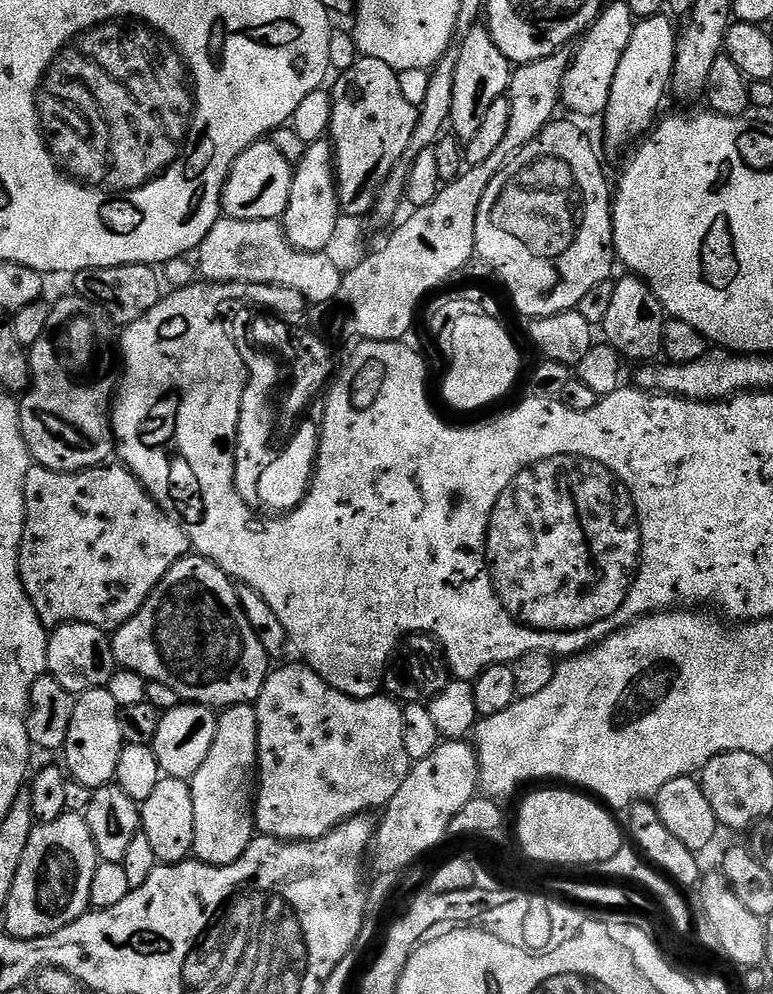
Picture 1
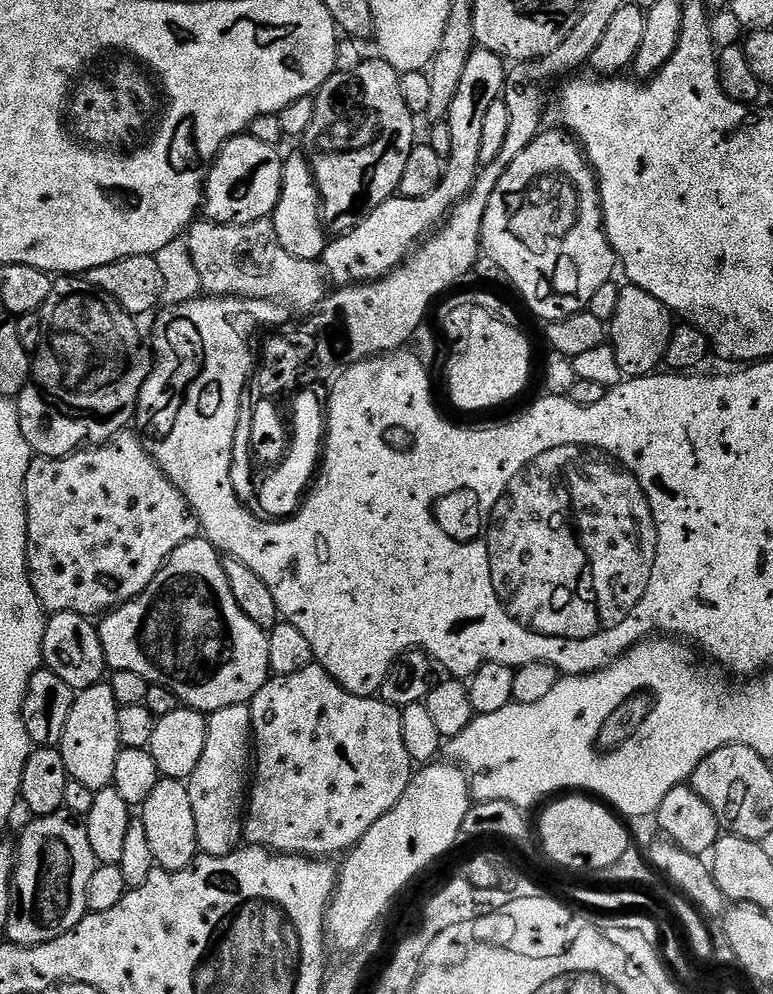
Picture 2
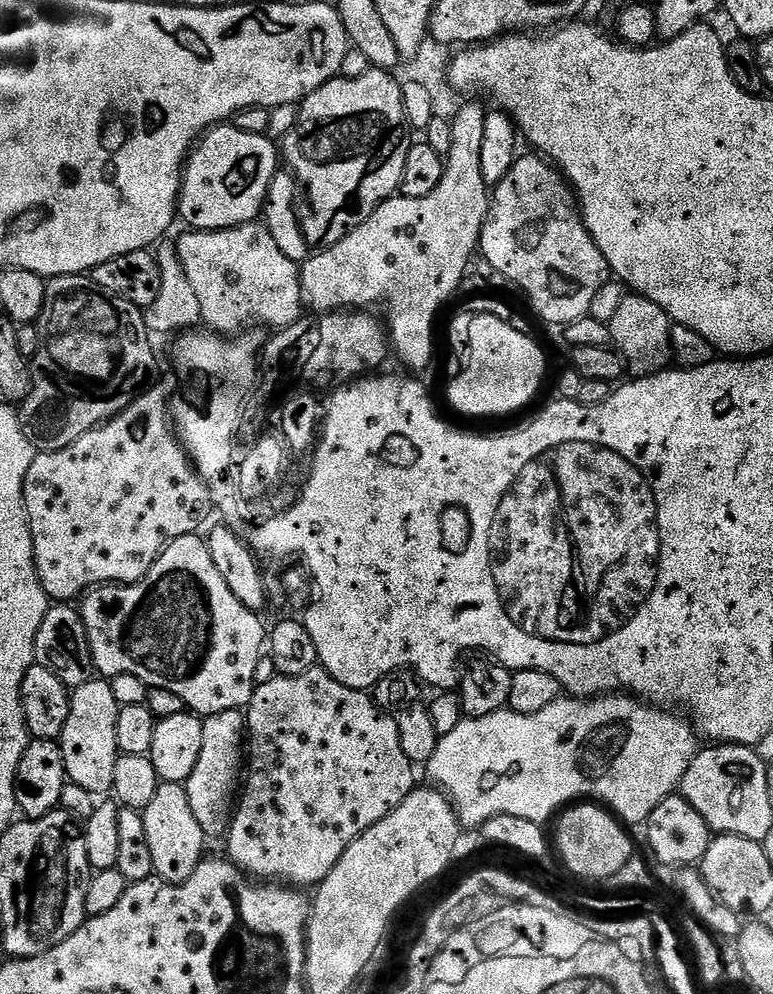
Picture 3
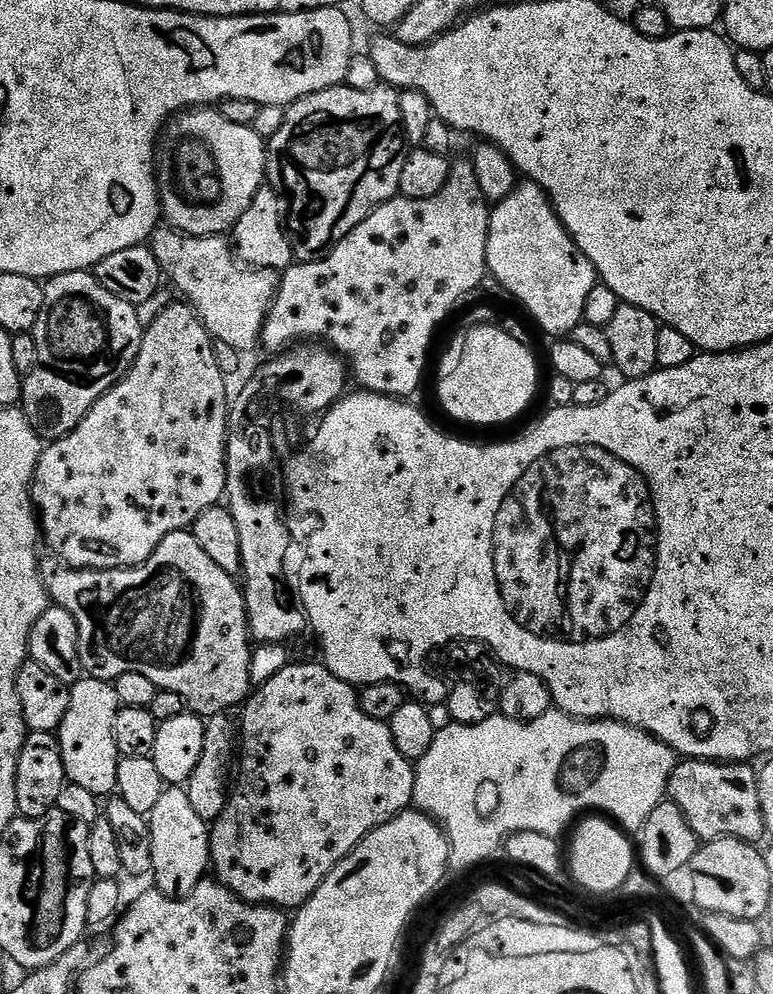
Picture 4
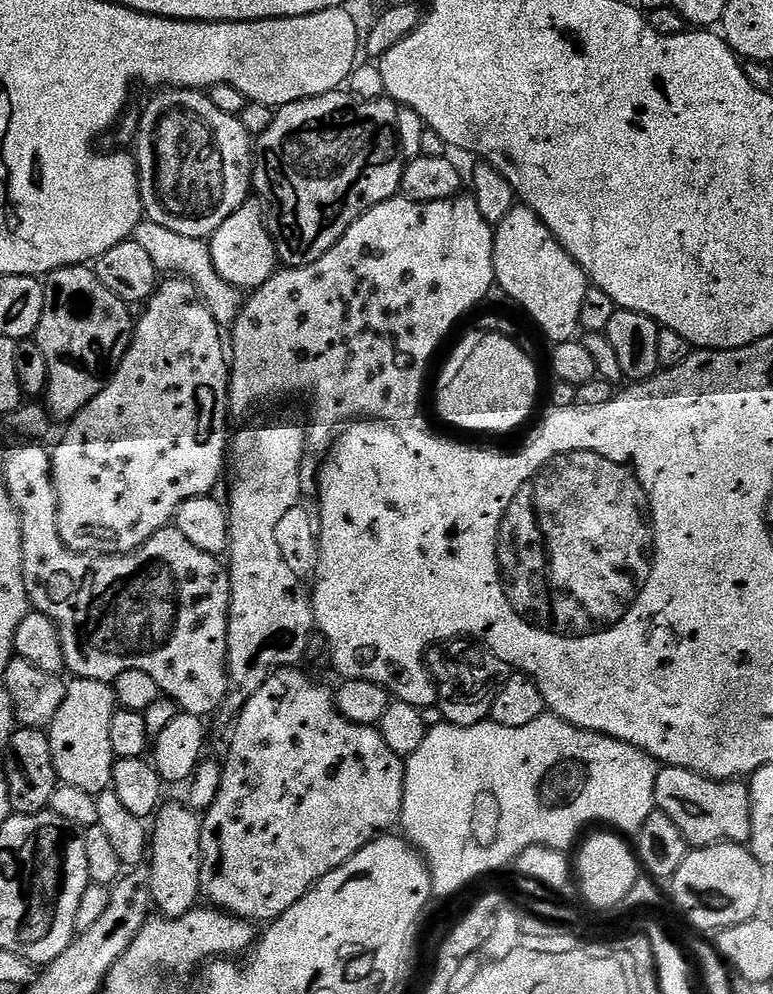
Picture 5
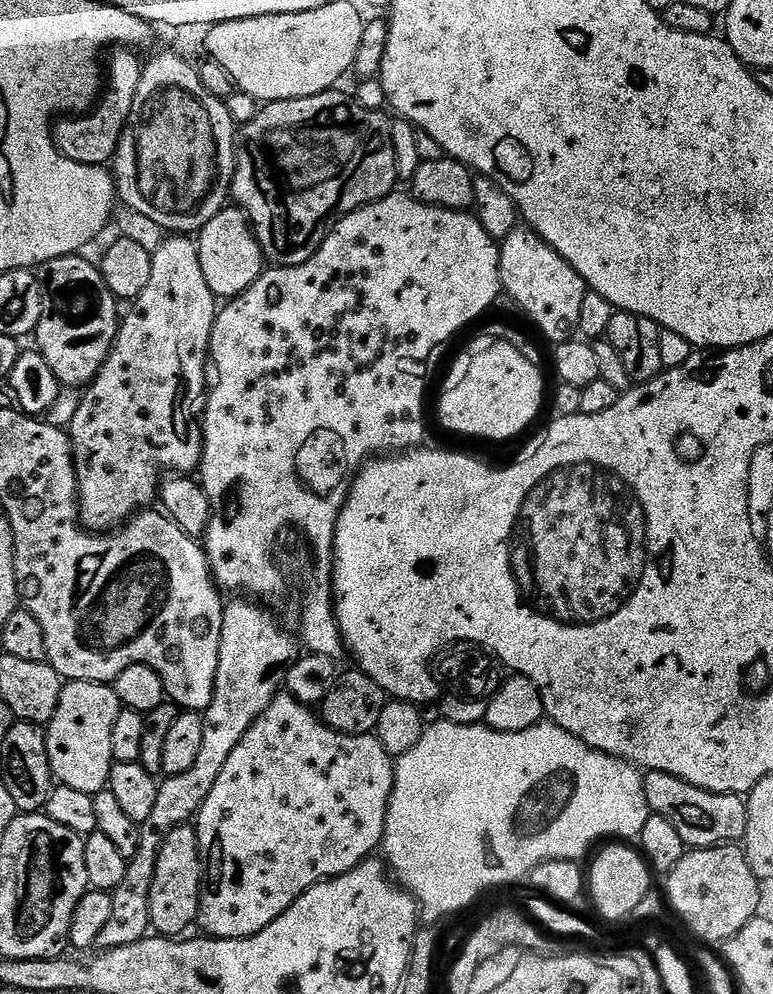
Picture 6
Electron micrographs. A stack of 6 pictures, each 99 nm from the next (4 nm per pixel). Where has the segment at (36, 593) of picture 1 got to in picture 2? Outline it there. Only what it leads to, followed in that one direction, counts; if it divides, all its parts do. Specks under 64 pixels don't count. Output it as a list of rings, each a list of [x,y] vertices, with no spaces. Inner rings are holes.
[[[132,430],[119,432],[105,444],[85,446],[80,451],[73,452],[71,456],[36,456],[30,462],[30,470],[26,470],[24,500],[28,504],[28,580],[34,586],[34,594],[38,594],[40,605],[48,614],[73,612],[79,616],[96,618],[101,614],[111,612],[113,608],[130,602],[138,594],[142,594],[142,590],[146,590],[146,586],[150,586],[150,582],[154,582],[158,570],[162,570],[162,566],[168,561],[170,554],[174,554],[174,550],[178,550],[178,546],[197,539],[198,533],[201,531],[200,521],[188,507],[188,497],[183,496],[176,489],[173,477],[160,471],[156,461],[144,449],[144,441]]]

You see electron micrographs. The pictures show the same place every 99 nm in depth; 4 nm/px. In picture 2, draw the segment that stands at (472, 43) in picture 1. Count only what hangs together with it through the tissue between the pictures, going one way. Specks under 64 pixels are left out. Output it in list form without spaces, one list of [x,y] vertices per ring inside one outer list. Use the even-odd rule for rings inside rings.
[[[482,47],[472,51],[462,73],[462,82],[458,82],[458,94],[454,94],[446,117],[450,126],[450,154],[446,158],[442,182],[426,198],[393,196],[382,202],[382,206],[371,212],[357,228],[329,239],[324,246],[322,271],[331,283],[333,280],[333,285],[366,284],[388,275],[448,219],[457,202],[466,198],[482,167],[478,158],[482,146],[482,125],[490,105],[501,99],[505,79],[506,64],[501,56]]]

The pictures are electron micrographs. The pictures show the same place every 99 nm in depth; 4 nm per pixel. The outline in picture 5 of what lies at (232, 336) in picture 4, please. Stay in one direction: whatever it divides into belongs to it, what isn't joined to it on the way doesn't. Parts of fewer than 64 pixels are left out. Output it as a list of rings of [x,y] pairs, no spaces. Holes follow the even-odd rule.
[[[145,219],[136,227],[134,238],[138,246],[142,246],[146,254],[150,254],[157,273],[175,274],[177,277],[191,280],[200,292],[200,299],[207,304],[210,314],[214,314],[216,321],[222,326],[235,324],[236,316],[242,310],[241,289],[226,282],[226,278],[222,278],[222,274],[214,270],[214,258],[205,241],[186,238],[186,234],[174,234],[174,230],[166,230],[149,219]]]

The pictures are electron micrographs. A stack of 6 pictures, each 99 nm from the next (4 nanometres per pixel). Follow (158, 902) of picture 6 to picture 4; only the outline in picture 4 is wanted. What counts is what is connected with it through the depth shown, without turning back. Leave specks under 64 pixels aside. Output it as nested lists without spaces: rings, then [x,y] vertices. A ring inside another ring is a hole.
[[[184,786],[165,787],[162,798],[147,815],[150,843],[154,845],[154,866],[151,879],[156,880],[155,891],[167,896],[189,896],[209,875],[212,862],[212,834],[209,821],[194,811]]]

